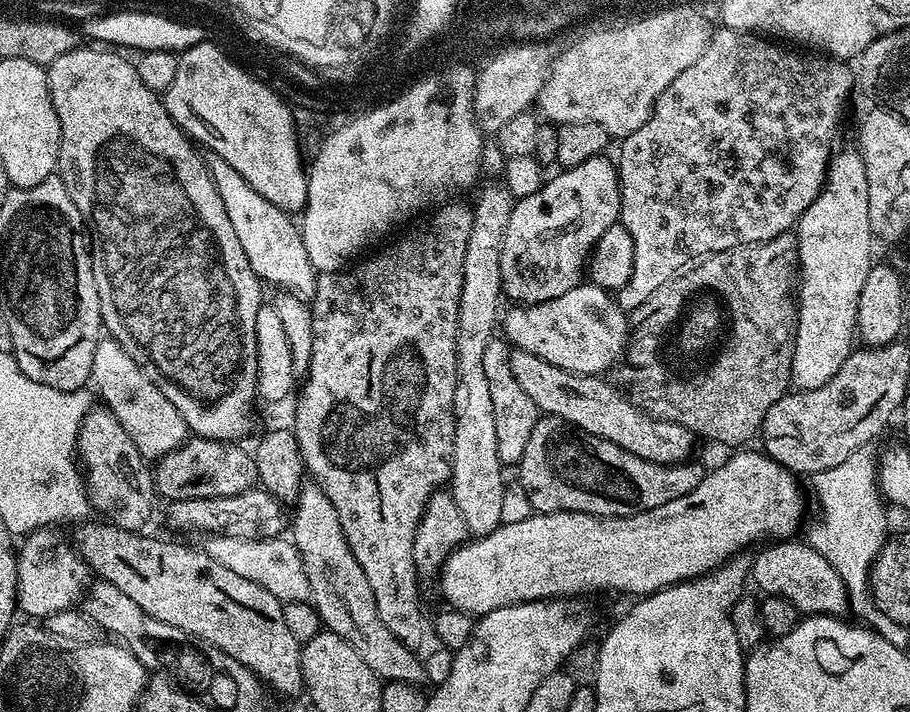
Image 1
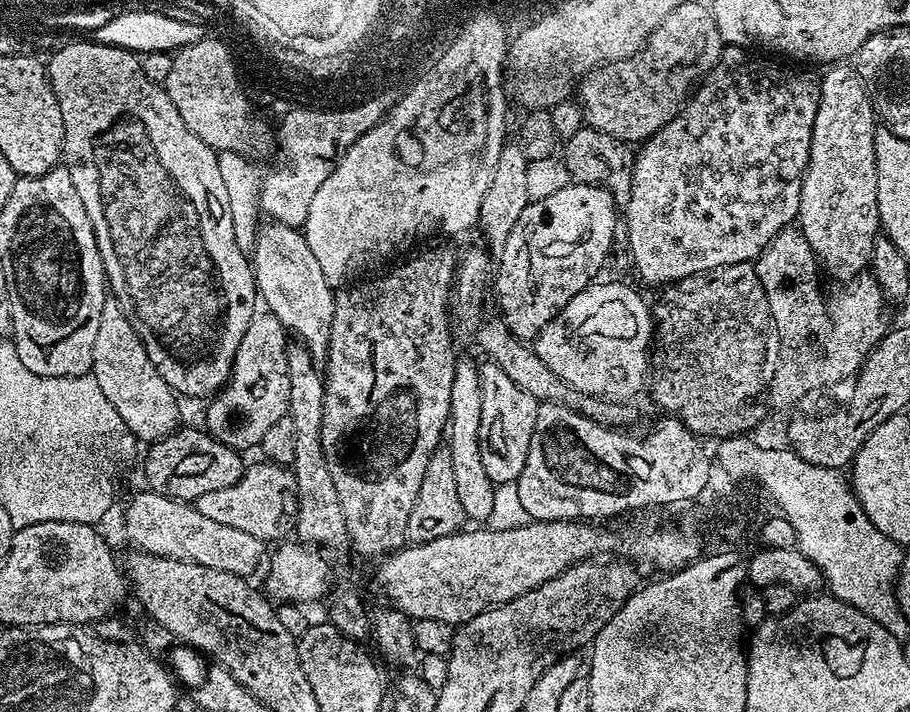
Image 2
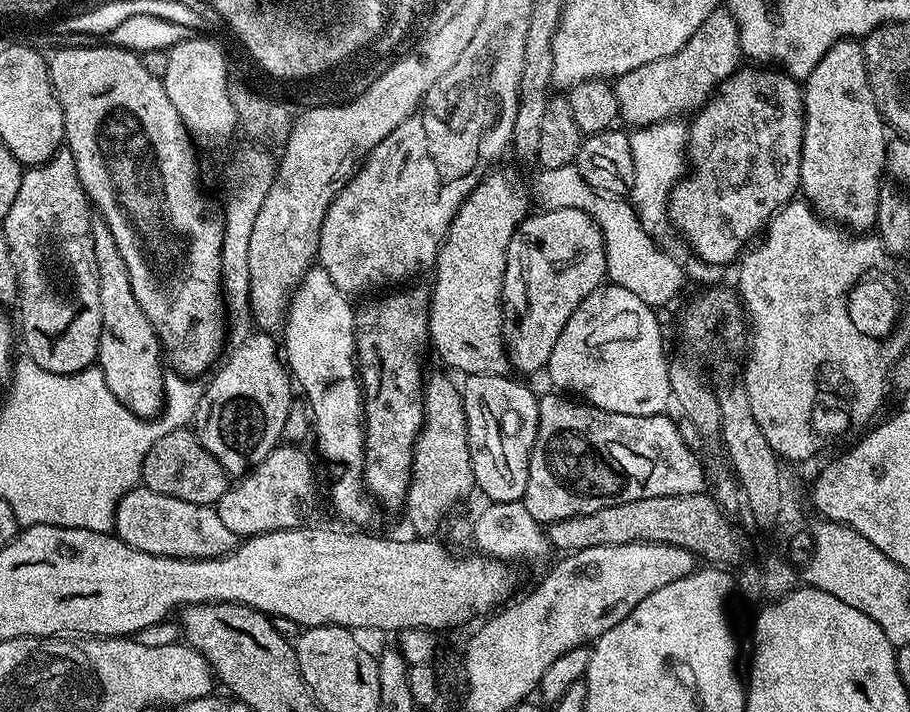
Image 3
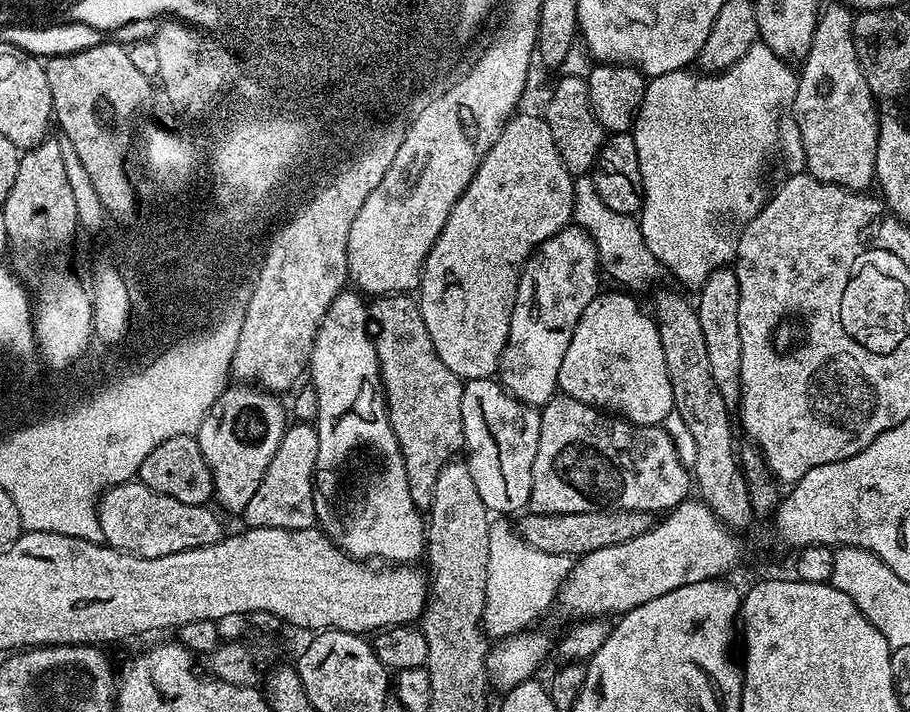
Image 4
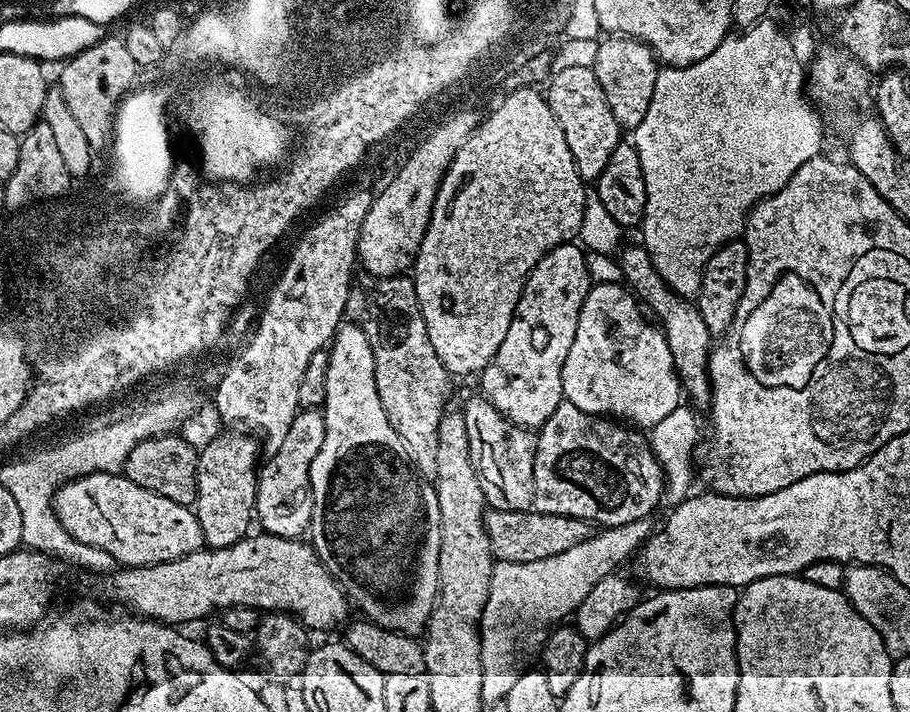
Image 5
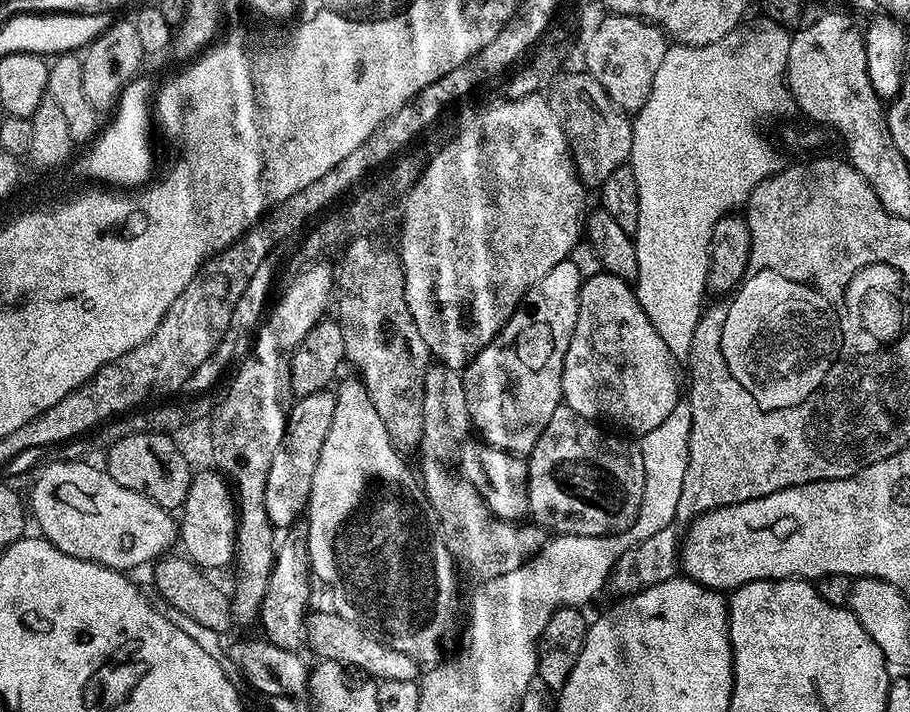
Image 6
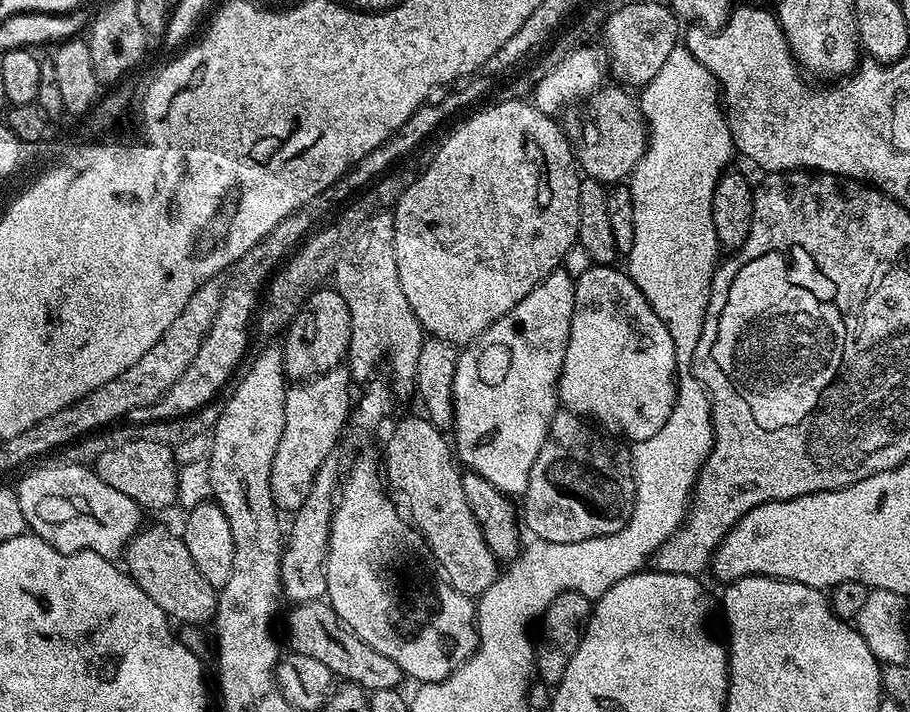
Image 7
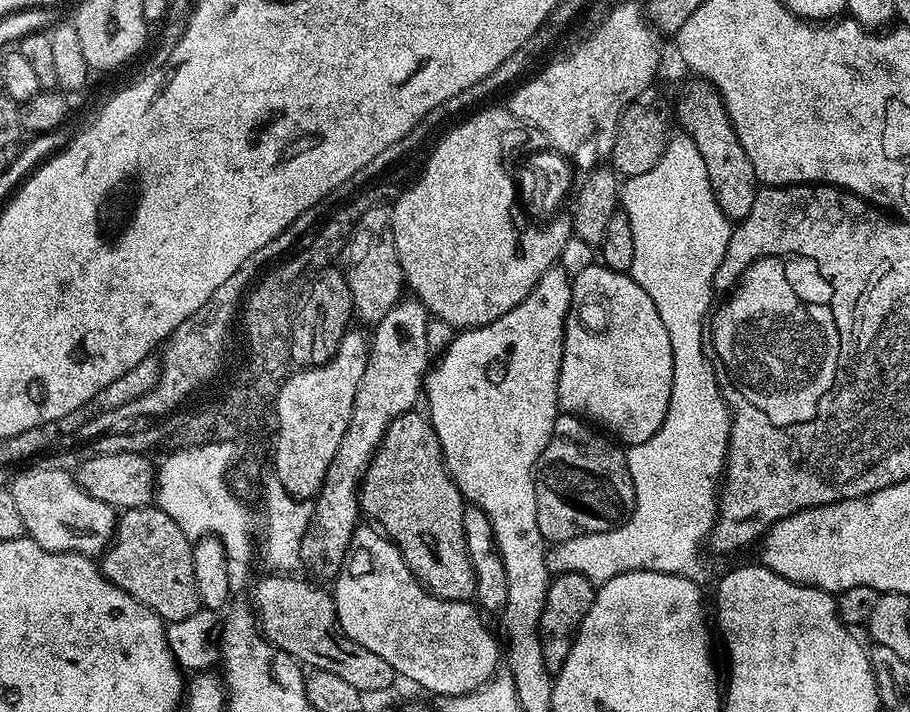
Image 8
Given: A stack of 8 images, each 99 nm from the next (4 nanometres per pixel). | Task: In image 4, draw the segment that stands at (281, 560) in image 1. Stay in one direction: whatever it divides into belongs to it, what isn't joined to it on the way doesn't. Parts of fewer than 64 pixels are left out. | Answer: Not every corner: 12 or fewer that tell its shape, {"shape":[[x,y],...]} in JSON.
{"shape":[[139,482],[100,498],[104,543],[142,558],[216,544],[203,504]]}

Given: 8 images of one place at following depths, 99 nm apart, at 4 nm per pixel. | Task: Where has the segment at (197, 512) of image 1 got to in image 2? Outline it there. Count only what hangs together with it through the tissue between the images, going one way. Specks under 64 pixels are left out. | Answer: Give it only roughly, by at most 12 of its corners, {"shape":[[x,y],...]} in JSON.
{"shape":[[249,463],[234,486],[194,503],[206,518],[265,542],[296,526],[295,474]]}

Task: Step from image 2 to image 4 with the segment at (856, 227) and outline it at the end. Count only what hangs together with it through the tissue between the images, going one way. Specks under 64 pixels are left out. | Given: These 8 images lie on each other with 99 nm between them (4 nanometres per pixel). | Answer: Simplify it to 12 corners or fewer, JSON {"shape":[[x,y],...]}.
{"shape":[[823,5],[794,108],[807,175],[868,190],[880,116],[852,34]]}

